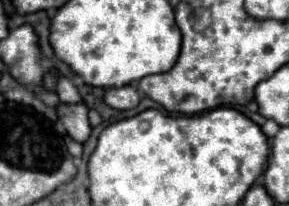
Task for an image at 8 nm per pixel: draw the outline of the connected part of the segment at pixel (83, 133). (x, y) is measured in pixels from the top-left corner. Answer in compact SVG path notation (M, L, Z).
M60 102L56 106L58 118L64 124L66 132L76 140L76 142L84 142L90 136L90 124L88 124L88 108L84 102L78 104L64 104Z

